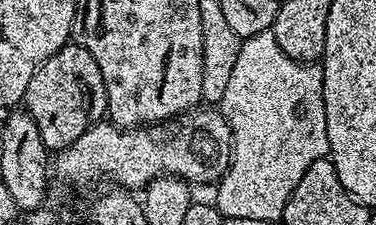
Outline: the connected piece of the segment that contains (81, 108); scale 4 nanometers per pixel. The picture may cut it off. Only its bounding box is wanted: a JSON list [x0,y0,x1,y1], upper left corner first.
[23,44,109,152]

